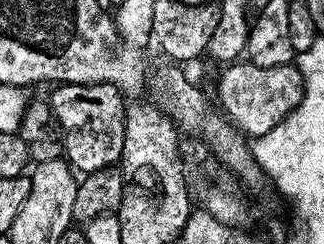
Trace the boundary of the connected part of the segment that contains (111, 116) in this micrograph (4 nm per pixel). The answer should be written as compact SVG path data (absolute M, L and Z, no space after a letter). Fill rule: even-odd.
M56 84L52 90L52 112L64 139L64 156L73 169L87 174L119 165L124 145L125 93L113 84Z

